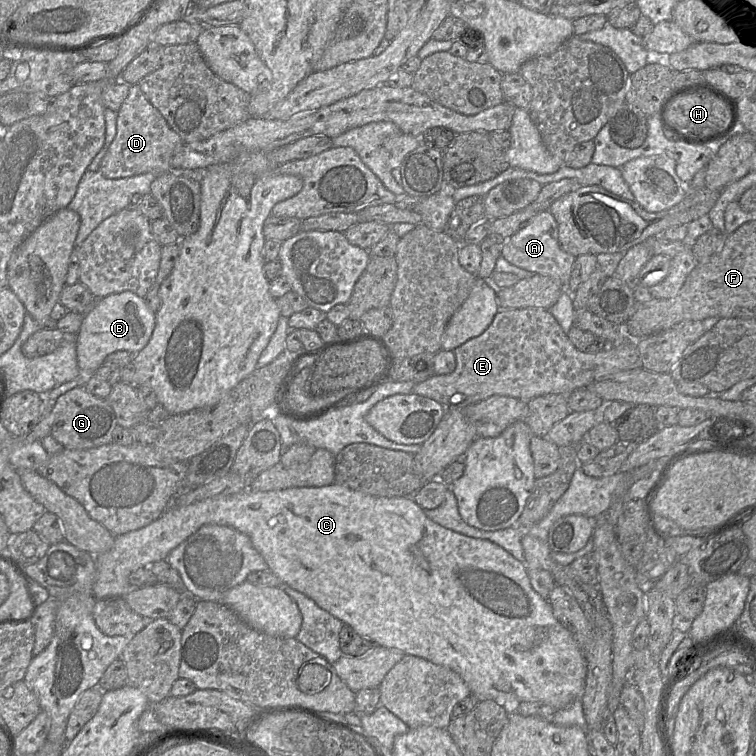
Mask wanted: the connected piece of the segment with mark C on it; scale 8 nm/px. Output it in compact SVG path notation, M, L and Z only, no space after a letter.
M332 483L322 487L291 487L266 492L244 490L233 495L207 498L186 506L170 505L150 524L116 536L113 546L108 551L95 556L96 578L92 589L93 596L96 600L123 598L132 590L129 582L132 572L149 567L159 560L165 560L170 551L203 525L209 524L229 526L246 534L255 549L265 559L268 570L284 584L311 598L320 608L352 627L359 635L377 646L399 649L407 655L418 656L454 670L467 683L471 695L480 701L492 700L507 709L509 713L517 712L521 702L544 703L559 710L575 700L581 700L585 692L588 668L583 650L571 631L556 619L549 601L543 599L532 588L526 565L490 541L467 537L438 525L428 518L424 509L409 496L376 497Z

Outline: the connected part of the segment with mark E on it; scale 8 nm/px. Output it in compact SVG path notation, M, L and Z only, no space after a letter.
M520 308L520 309L508 309L502 310L500 309L497 314L495 315L492 323L489 327L479 336L474 337L454 349L454 354L456 358L456 368L450 374L445 375L436 375L434 374L427 380L415 384L413 387L412 393L424 396L426 398L430 398L435 400L436 402L440 403L443 407L445 407L445 411L448 410L462 410L463 408L478 403L482 400L485 400L493 395L501 395L501 396L508 396L517 398L524 401L529 401L534 397L542 396L546 394L563 394L567 395L574 390L580 388L586 388L592 382L605 378L607 376L627 371L633 370L640 366L640 356L638 354L637 349L637 340L631 340L623 345L618 347L612 347L608 345L605 349L597 353L584 353L578 350L569 340L567 335L563 332L561 326L558 324L556 319L552 316L552 314L547 309L539 309L539 308Z

